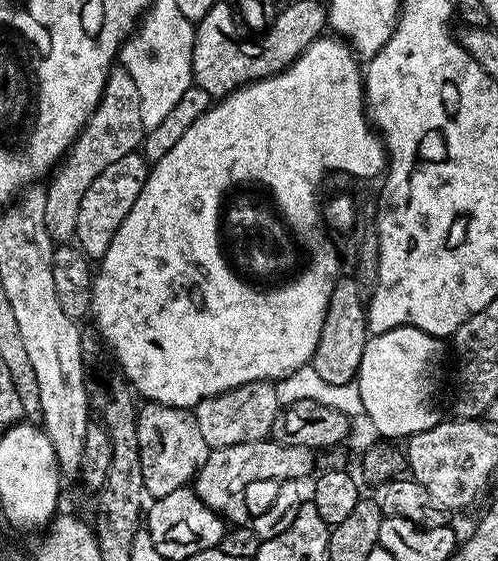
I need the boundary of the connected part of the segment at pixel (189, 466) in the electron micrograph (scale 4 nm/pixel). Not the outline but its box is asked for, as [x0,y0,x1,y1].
[133,401,208,499]

